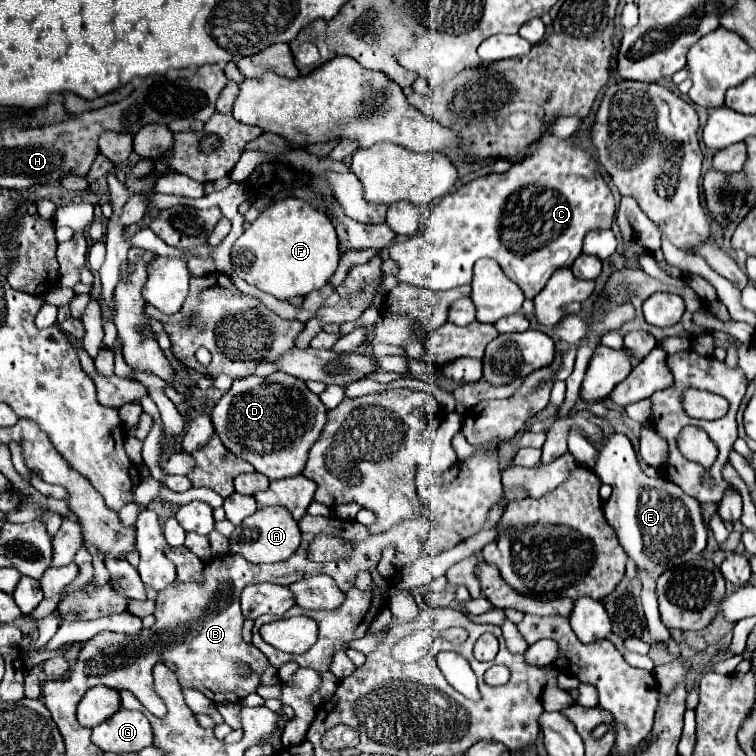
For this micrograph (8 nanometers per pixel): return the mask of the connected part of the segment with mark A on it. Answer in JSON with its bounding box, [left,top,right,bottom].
[229,507,301,563]

